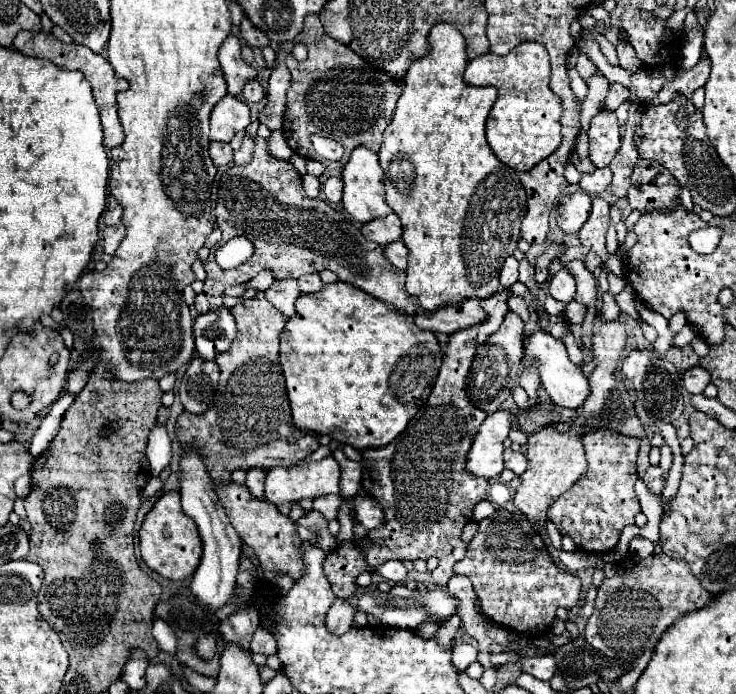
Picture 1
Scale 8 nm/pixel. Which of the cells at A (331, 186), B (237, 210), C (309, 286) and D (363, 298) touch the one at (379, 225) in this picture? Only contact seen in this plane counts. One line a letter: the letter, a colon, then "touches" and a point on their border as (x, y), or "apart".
A: apart
B: touches (369, 239)
C: apart
D: apart

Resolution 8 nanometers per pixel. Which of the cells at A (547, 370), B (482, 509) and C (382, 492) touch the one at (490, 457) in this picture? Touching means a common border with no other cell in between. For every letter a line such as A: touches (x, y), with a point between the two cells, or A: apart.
A: apart
B: apart
C: touches (469, 449)

